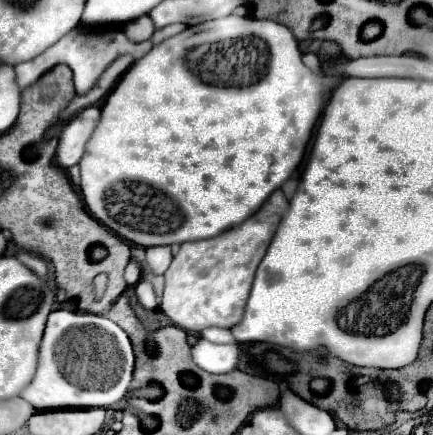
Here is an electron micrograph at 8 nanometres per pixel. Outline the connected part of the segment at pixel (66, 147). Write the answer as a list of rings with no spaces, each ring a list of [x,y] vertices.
[[[87,107],[63,127],[59,137],[59,147],[57,147],[59,167],[67,169],[81,161],[81,157],[85,155],[85,143],[89,141],[89,135],[93,135],[93,129],[97,127],[99,117],[101,117],[101,111],[97,107]]]

